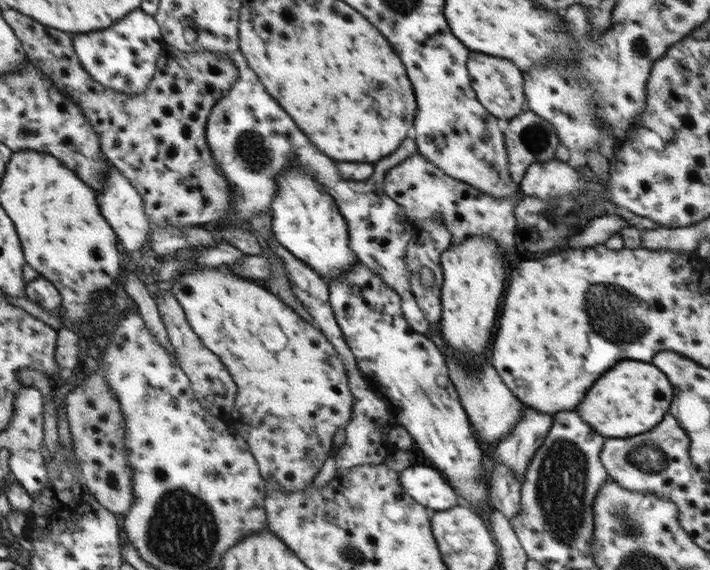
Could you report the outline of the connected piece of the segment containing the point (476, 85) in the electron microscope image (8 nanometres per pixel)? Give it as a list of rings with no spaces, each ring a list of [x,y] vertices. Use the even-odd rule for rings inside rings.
[[[470,52],[467,60],[467,71],[471,87],[480,104],[497,119],[511,119],[522,113],[522,102],[526,98],[524,72],[507,58],[494,58],[480,52]]]

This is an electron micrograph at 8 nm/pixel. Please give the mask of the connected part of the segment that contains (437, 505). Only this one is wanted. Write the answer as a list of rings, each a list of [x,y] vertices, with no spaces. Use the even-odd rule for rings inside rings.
[[[416,462],[399,473],[400,486],[416,501],[425,506],[431,512],[448,510],[456,506],[456,494],[454,488],[450,488],[434,466],[428,468],[428,464],[416,464]]]

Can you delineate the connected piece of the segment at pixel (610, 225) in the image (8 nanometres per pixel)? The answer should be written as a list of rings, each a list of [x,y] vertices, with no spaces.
[[[616,214],[596,216],[582,231],[570,237],[568,248],[584,248],[605,243],[605,240],[614,233],[620,233],[625,226],[629,226],[628,221]]]

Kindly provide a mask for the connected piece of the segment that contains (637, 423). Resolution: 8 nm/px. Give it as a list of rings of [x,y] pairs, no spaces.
[[[638,361],[620,362],[620,366],[614,366],[612,370],[608,370],[608,374],[604,374],[604,378],[600,378],[600,382],[596,382],[596,390],[592,390],[588,398],[584,398],[584,406],[580,406],[578,414],[584,414],[584,418],[588,418],[588,422],[592,422],[596,430],[600,430],[600,434],[628,440],[631,436],[652,430],[658,422],[662,422],[664,414],[671,410],[670,402],[673,401],[674,394],[676,390],[672,388],[671,382],[668,382],[666,374],[654,364]]]

